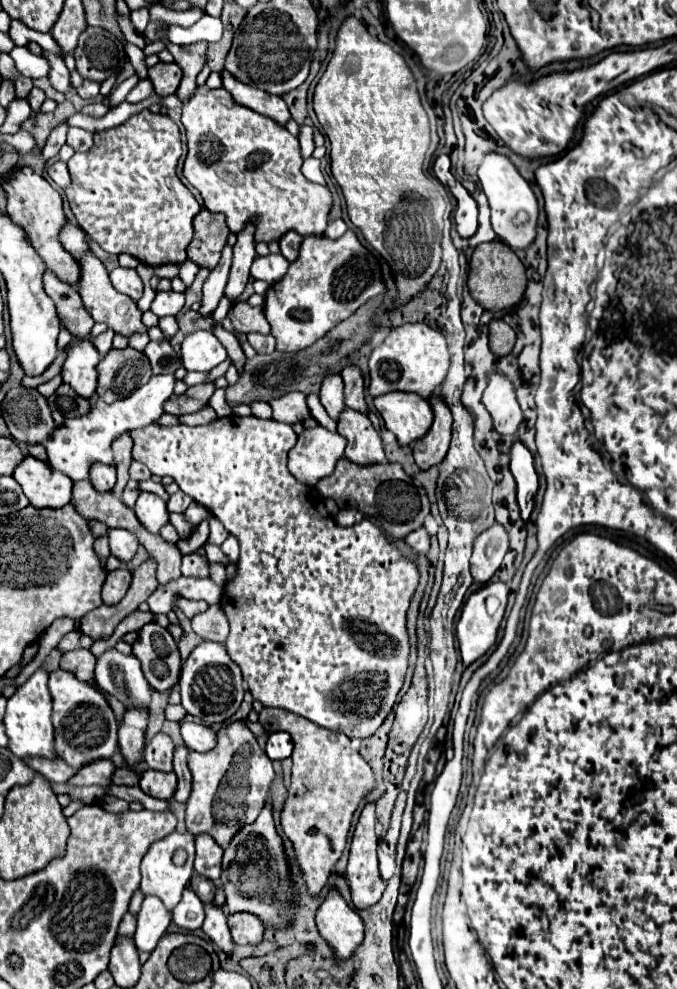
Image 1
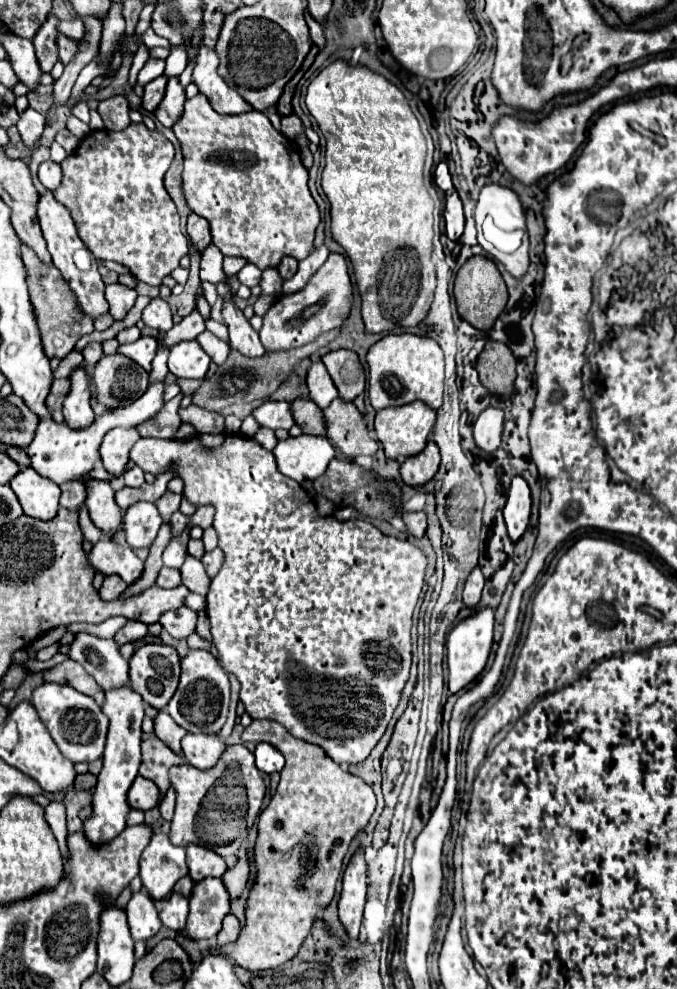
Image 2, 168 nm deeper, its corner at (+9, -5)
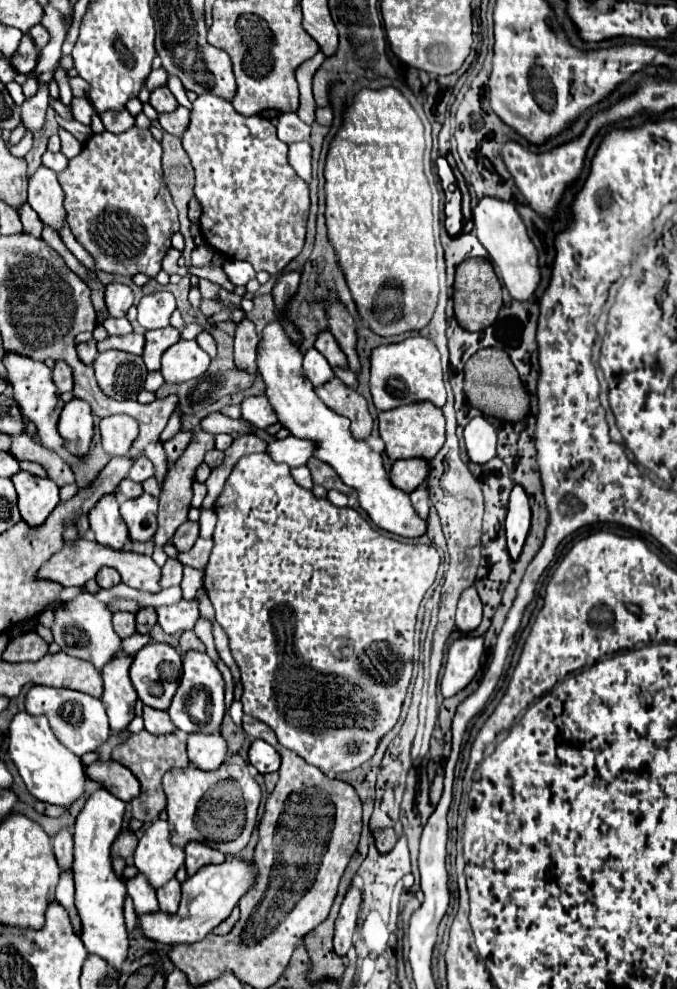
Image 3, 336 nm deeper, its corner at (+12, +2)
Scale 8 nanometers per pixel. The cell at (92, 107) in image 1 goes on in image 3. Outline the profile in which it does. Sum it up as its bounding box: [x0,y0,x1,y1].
[72,97,94,125]

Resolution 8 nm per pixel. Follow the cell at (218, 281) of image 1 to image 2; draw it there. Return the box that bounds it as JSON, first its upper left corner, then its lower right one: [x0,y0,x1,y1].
[159,310,205,348]

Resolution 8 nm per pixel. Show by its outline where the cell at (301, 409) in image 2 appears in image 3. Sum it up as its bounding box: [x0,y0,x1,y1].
[258,323,426,537]

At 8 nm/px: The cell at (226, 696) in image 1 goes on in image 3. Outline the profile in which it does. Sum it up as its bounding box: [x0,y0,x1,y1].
[168,651,226,733]

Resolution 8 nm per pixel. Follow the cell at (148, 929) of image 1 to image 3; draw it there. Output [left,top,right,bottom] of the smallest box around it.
[126,873,158,917]

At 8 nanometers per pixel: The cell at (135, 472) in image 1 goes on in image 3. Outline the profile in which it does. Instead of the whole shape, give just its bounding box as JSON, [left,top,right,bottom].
[128,457,154,483]

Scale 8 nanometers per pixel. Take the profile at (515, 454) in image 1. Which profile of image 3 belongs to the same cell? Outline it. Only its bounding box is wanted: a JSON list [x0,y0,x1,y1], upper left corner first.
[506,485,530,561]

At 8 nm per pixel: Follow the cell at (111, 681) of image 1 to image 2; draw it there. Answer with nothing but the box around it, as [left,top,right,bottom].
[69,632,129,690]

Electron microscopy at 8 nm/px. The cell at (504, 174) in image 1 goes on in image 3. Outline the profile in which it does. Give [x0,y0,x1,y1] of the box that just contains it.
[472,197,540,301]

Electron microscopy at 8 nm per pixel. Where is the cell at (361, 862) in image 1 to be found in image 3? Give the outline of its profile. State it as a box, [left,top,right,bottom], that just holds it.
[334,885,362,955]

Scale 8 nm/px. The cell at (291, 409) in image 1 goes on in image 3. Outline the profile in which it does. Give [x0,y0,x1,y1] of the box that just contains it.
[242,395,278,429]

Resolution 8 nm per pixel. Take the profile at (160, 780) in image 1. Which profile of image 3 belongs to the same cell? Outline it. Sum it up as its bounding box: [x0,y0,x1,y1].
[86,761,140,803]

